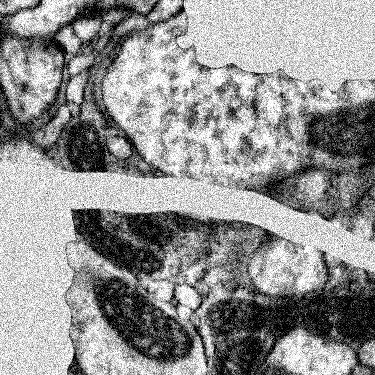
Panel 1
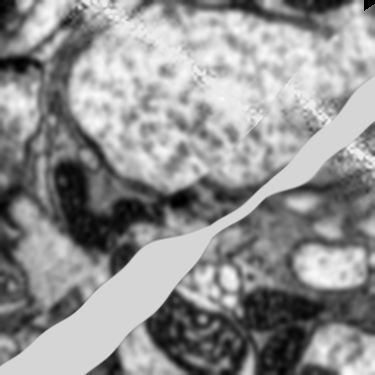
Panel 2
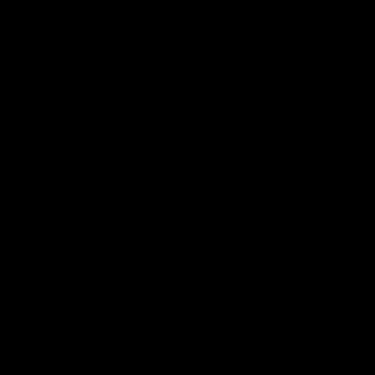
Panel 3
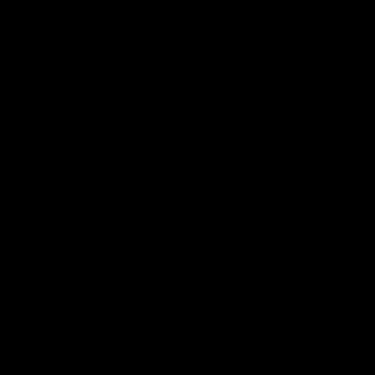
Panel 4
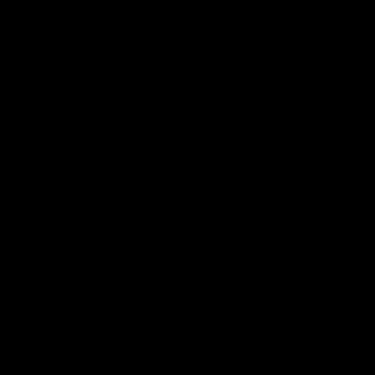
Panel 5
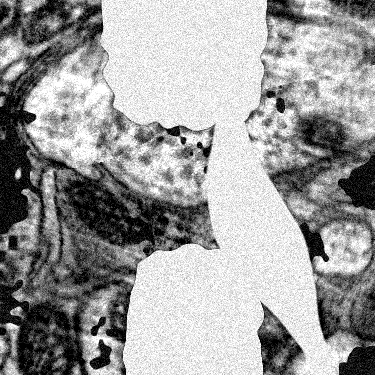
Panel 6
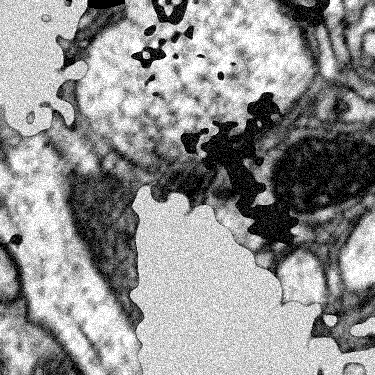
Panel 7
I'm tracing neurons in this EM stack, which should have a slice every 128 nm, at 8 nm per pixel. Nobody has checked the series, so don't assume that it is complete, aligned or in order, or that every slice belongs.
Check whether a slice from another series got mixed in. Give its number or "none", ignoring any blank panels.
none

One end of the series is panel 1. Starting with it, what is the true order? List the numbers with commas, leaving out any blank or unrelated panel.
1, 2, 6, 7

